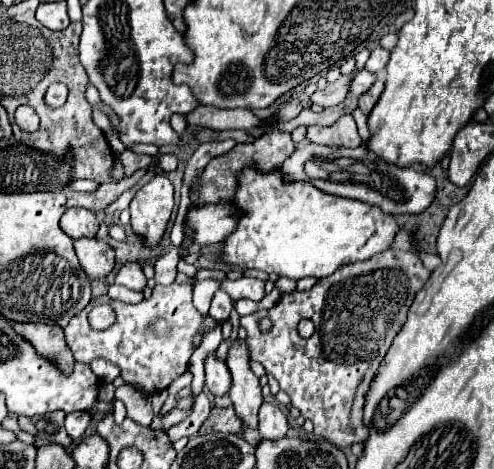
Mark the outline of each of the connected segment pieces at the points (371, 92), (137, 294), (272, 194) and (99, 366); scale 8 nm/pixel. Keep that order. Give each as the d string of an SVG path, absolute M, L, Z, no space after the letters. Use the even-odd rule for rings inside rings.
M377 77L377 81L371 85L371 89L367 89L367 93L363 93L363 95L359 97L359 109L361 109L365 115L373 109L375 101L379 99L379 95L381 95L381 91L383 91L383 83L385 83L385 79L383 79L383 77Z
M111 285L107 295L109 295L111 299L119 299L119 301L128 304L137 304L143 299L143 293L141 293L141 291L133 291L120 285Z
M253 167L241 169L237 175L237 191L231 203L241 211L241 217L235 231L221 243L219 259L239 269L261 269L269 275L277 273L279 277L289 277L293 281L299 281L303 277L329 277L347 263L365 261L389 249L397 233L393 215L383 213L381 209L371 207L363 201L323 193L309 181L283 181L283 173L279 171L259 171Z
M103 359L93 361L93 363L91 363L91 371L99 377L99 381L101 381L101 383L111 383L111 381L119 375L119 369L117 369L115 365L111 365L111 363L107 363L107 361L103 361Z

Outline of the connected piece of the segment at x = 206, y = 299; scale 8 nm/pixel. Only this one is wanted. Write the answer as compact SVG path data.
M207 280L194 286L192 301L199 313L202 315L208 314L212 297L219 288L219 282L207 282Z

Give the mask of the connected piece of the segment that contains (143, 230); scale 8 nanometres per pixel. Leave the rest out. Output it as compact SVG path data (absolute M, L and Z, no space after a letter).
M165 175L153 177L131 199L131 227L147 245L157 245L173 209L173 185Z

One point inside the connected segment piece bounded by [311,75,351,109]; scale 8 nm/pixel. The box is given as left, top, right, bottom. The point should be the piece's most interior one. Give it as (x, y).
(334, 93)

